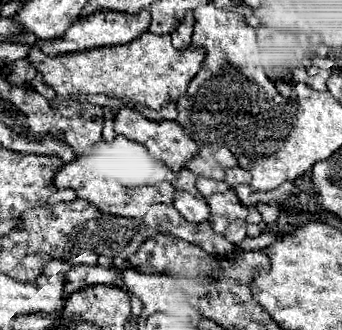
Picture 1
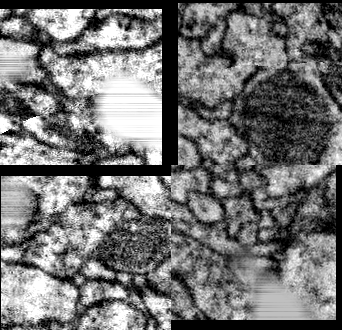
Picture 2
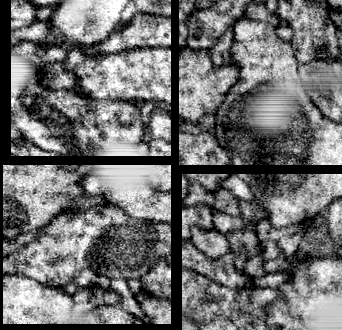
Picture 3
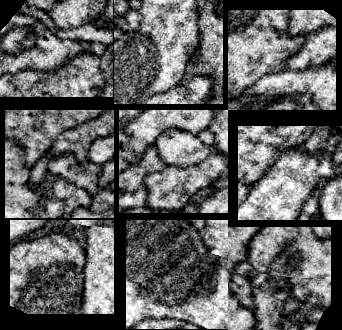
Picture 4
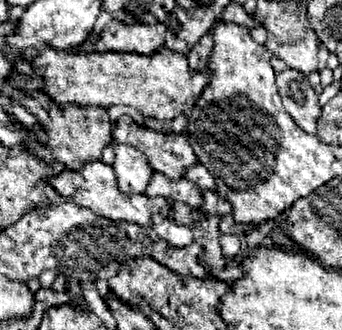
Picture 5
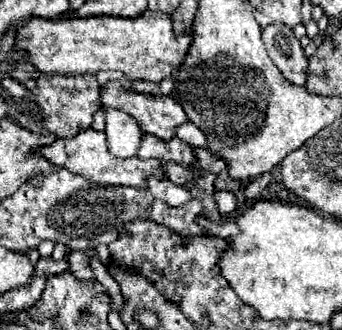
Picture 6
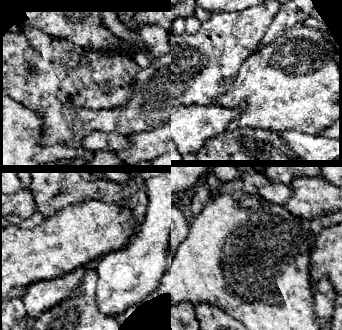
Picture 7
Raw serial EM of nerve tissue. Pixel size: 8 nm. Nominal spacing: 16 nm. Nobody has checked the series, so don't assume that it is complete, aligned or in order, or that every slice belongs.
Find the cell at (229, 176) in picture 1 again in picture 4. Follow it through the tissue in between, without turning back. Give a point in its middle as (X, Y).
(105, 199)

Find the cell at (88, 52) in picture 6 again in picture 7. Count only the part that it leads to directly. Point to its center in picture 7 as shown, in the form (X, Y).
(8, 259)

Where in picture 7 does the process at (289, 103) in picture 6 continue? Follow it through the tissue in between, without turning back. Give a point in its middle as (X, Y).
(231, 258)

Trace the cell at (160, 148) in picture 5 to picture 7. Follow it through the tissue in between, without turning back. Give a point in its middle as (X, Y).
(312, 197)

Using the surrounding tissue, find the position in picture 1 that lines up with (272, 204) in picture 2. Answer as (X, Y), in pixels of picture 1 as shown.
(258, 198)

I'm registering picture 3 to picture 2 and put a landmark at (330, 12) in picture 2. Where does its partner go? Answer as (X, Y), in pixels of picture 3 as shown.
(336, 13)

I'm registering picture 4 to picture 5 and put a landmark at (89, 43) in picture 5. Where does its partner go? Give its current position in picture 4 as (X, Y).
(312, 210)

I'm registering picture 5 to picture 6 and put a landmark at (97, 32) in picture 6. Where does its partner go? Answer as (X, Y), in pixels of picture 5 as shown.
(111, 67)

